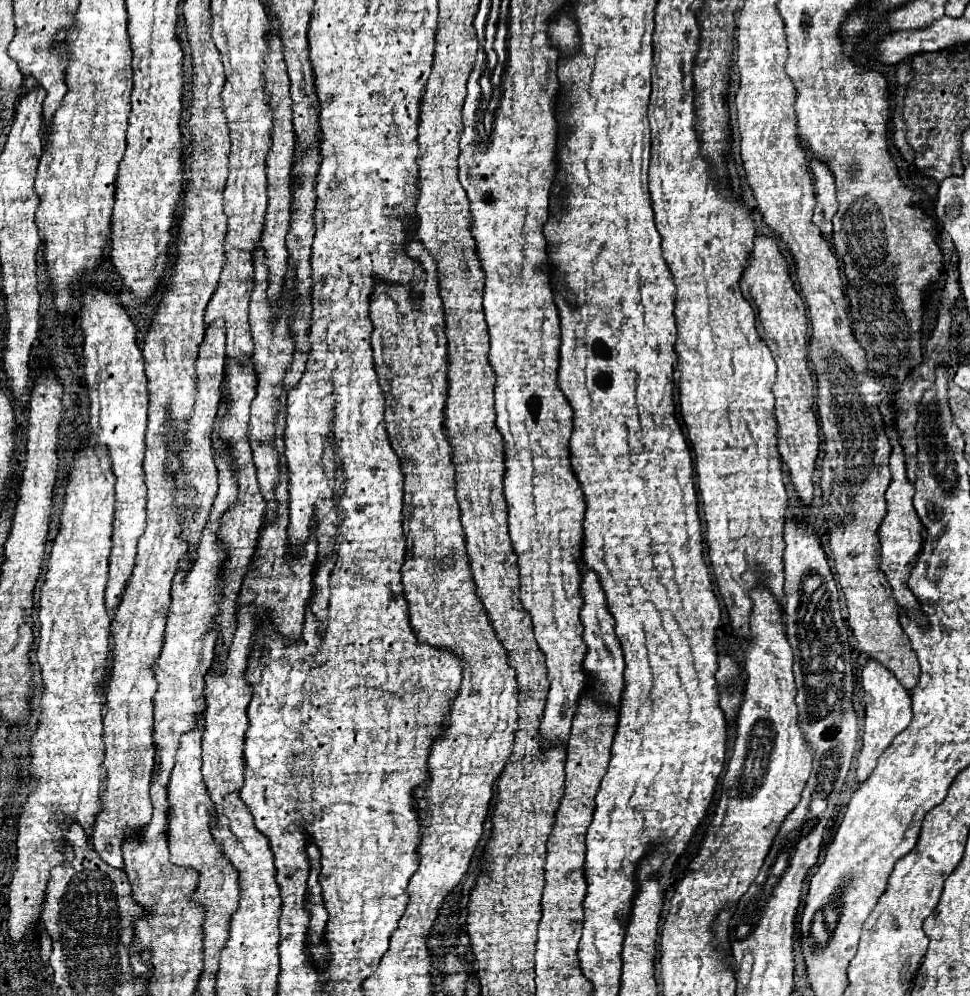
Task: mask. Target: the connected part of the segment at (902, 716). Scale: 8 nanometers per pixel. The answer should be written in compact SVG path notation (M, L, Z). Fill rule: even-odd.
M868 659L868 663L862 669L862 689L864 689L864 705L866 705L866 719L864 719L864 745L858 757L858 779L864 783L872 769L876 767L878 757L882 751L892 743L892 739L904 731L912 721L912 699L910 693L898 683L898 679L886 671L884 665L880 665L874 659Z

